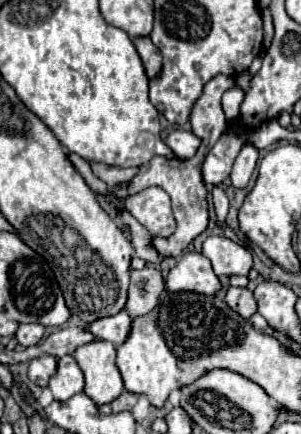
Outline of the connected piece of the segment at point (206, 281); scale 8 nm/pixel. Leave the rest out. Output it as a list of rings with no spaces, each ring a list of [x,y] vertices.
[[[184,253],[166,279],[168,291],[194,291],[200,295],[216,295],[222,289],[218,275],[202,253]]]

